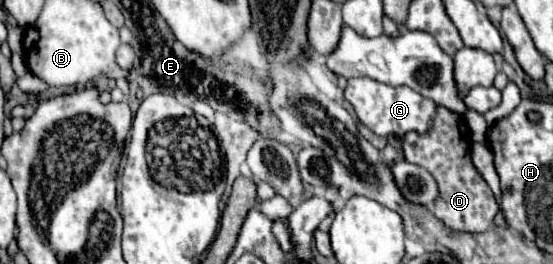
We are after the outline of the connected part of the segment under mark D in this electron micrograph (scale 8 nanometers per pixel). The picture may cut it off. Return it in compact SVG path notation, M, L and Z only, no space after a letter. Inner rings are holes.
M437 106L433 124L425 134L407 132L403 136L405 160L417 166L423 166L427 172L433 174L437 182L439 196L435 198L433 214L453 230L475 234L475 232L485 232L493 224L493 218L499 212L499 204L491 188L485 184L485 180L479 176L477 168L473 166L471 144L473 144L471 132L463 116L443 106Z

